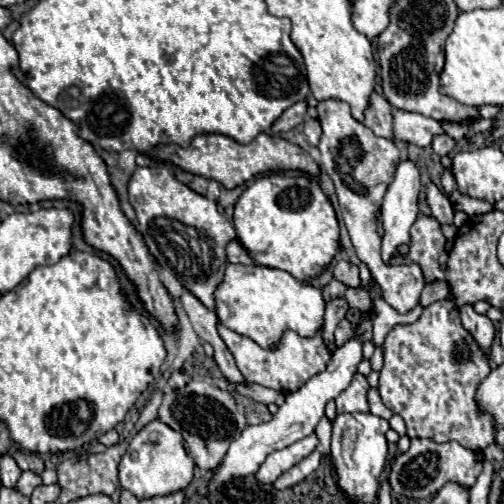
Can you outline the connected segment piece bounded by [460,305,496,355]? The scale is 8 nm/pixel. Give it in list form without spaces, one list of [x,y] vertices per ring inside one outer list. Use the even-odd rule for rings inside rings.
[[[464,305],[460,309],[460,317],[462,317],[464,329],[470,331],[470,335],[476,339],[480,349],[488,355],[494,343],[494,335],[496,335],[494,323],[486,315],[478,315],[470,305]]]

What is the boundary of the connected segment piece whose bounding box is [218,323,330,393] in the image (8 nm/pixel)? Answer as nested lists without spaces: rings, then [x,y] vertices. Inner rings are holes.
[[[218,323],[218,333],[222,337],[222,341],[226,343],[226,347],[230,349],[230,353],[236,359],[236,365],[240,369],[240,373],[246,377],[246,381],[250,383],[258,383],[262,387],[268,389],[276,389],[280,393],[292,393],[296,389],[300,389],[300,385],[304,385],[304,381],[308,381],[308,377],[320,373],[320,369],[324,369],[330,353],[322,341],[322,333],[318,333],[312,339],[304,339],[298,337],[296,333],[284,333],[284,341],[280,341],[280,349],[270,351],[270,349],[260,349],[252,339],[238,335],[236,331],[224,327],[222,323]]]

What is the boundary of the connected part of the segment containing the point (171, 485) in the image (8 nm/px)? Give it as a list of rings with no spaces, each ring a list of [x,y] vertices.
[[[156,419],[134,435],[130,447],[122,455],[118,469],[120,469],[120,485],[132,491],[138,499],[144,499],[144,497],[168,495],[188,487],[194,473],[194,461],[188,453],[184,437],[166,423],[162,423],[160,419]]]

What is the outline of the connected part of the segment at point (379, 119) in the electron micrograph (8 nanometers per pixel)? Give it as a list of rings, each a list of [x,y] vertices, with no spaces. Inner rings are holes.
[[[374,93],[372,95],[372,105],[368,107],[368,113],[366,113],[366,119],[364,119],[364,125],[370,127],[374,131],[374,135],[378,135],[378,137],[394,139],[392,121],[394,119],[392,119],[390,103],[380,93]]]

